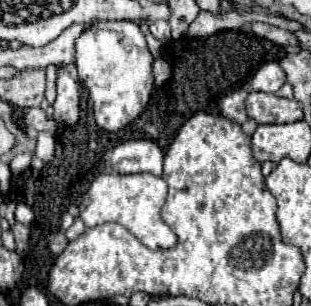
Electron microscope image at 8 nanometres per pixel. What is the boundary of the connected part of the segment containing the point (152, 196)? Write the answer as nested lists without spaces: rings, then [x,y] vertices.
[[[100,174],[92,180],[90,188],[82,194],[80,218],[86,226],[104,222],[118,222],[128,228],[144,246],[158,250],[176,244],[176,234],[162,222],[160,208],[166,200],[166,182],[154,174]]]

